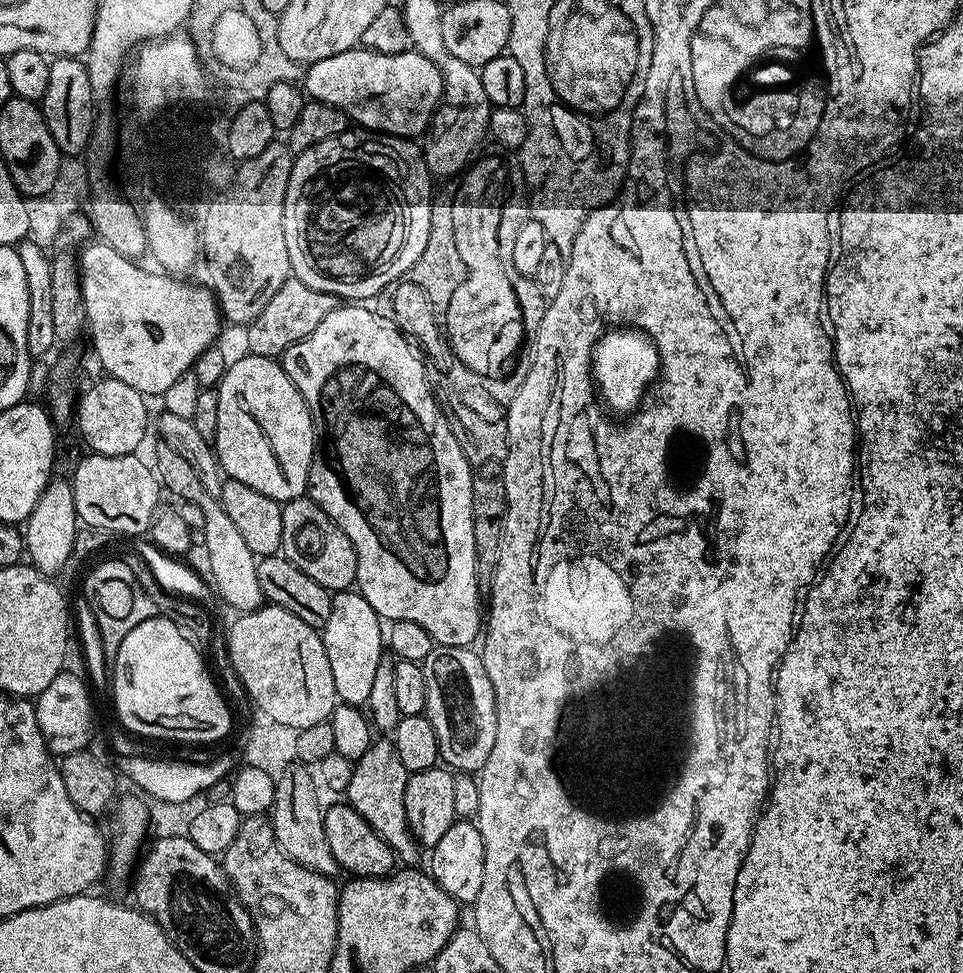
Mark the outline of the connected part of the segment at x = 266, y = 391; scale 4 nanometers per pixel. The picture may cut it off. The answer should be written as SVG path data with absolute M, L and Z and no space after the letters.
M244 354L241 360L227 365L218 385L218 430L214 451L223 475L246 482L258 494L281 502L299 500L308 491L308 475L316 453L316 427L302 394L290 382L283 363L270 356Z

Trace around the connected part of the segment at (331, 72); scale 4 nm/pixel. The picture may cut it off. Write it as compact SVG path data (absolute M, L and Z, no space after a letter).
M357 46L348 52L322 58L307 65L302 76L303 91L313 100L338 106L338 110L347 114L349 121L356 123L357 120L361 129L391 134L396 138L419 137L427 129L432 113L441 103L444 76L431 55L423 56L416 51L378 54Z

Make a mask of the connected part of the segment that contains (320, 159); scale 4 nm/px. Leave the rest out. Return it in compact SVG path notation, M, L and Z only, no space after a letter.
M349 130L340 136L330 138L310 150L299 153L293 159L290 186L286 186L286 210L284 211L284 233L286 234L286 250L290 254L292 276L306 282L314 290L322 290L326 294L339 298L344 302L368 302L371 296L376 296L384 287L395 285L404 278L407 271L414 266L426 249L426 242L430 235L431 208L433 201L424 200L424 192L420 184L412 180L412 160L403 156L396 149L397 141L392 138L381 138L376 134L365 134L360 130Z

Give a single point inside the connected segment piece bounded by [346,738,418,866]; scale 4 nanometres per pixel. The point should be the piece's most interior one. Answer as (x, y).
(377, 787)

